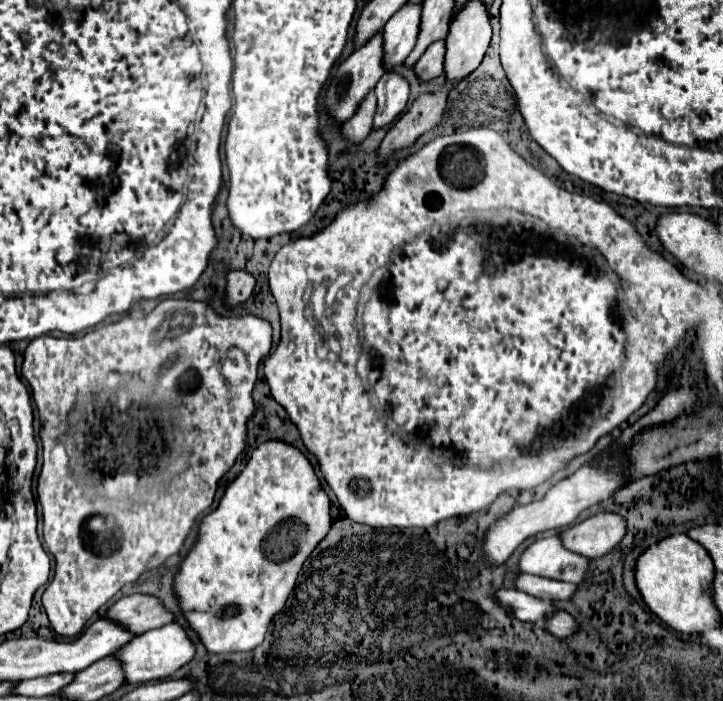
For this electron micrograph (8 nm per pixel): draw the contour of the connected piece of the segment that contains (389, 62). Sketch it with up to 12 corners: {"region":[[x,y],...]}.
{"region":[[404,4],[382,28],[386,70],[414,50],[422,4]]}

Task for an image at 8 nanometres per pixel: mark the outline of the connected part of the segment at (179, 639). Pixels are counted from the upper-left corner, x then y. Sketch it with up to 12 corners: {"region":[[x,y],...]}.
{"region":[[178,622],[136,636],[116,656],[128,684],[172,676],[196,656]]}

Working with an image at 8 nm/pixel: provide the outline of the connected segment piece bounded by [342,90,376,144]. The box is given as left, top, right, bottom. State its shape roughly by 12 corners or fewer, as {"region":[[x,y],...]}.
{"region":[[370,90],[356,114],[342,126],[356,144],[372,130],[376,94]]}

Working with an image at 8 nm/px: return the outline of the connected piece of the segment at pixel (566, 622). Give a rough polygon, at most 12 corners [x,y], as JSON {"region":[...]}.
{"region":[[572,614],[550,616],[546,628],[558,638],[576,634],[580,626]]}

